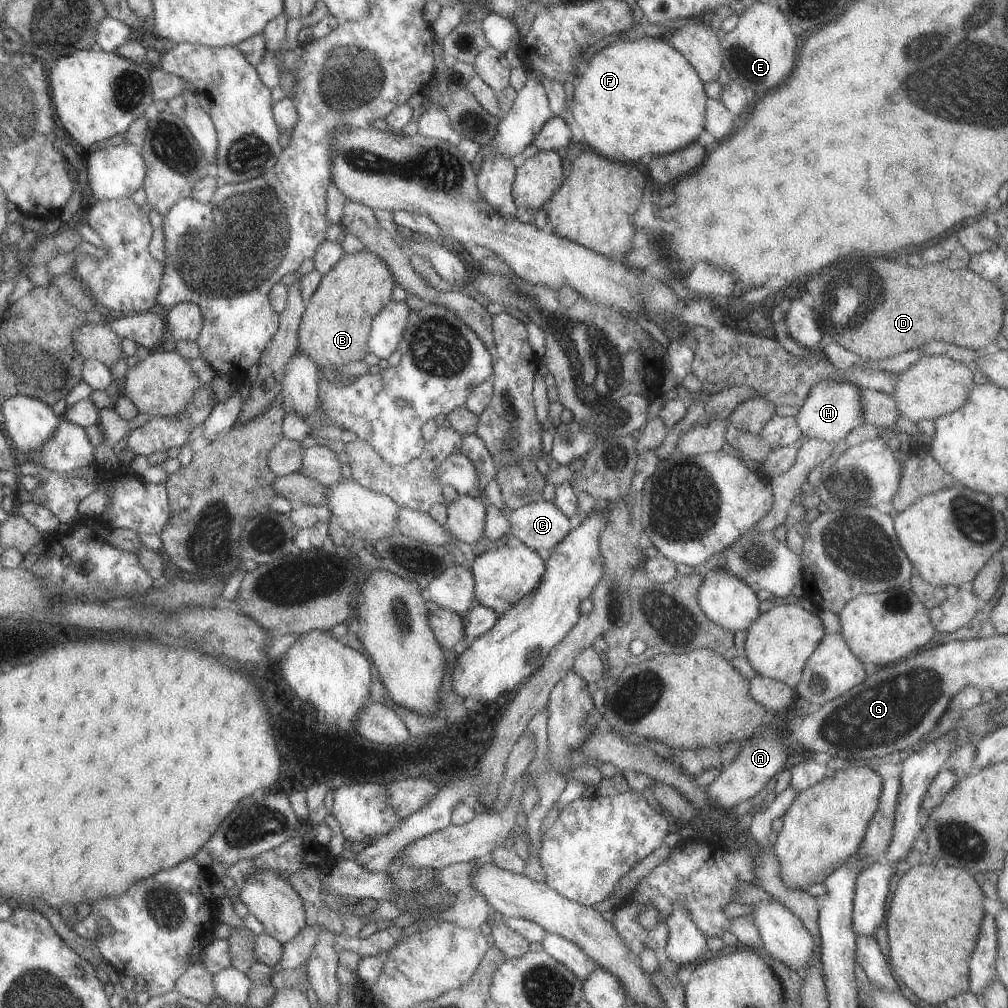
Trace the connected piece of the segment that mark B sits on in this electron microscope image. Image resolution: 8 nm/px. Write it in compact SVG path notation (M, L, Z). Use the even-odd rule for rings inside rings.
M368 250L344 254L332 269L323 275L320 286L310 300L306 302L304 315L301 319L298 332L298 348L300 354L310 356L310 360L321 371L324 368L332 369L335 373L348 362L362 361L368 355L366 340L370 334L370 326L374 316L383 310L390 302L392 292L396 286L396 280L384 260L378 254L372 254Z

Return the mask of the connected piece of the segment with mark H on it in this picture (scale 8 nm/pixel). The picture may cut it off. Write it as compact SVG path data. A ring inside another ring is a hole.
M824 380L811 389L802 407L795 416L796 426L809 439L818 439L828 444L838 443L856 427L864 423L860 388L851 383L836 383Z

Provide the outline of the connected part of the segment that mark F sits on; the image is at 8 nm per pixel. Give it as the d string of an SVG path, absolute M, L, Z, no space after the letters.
M645 36L644 38L640 38L640 40L618 40L616 44L610 44L610 46L602 48L600 52L596 52L590 58L588 63L584 65L584 72L576 78L571 112L572 120L578 123L578 126L580 126L584 133L584 148L589 148L611 160L622 156L626 160L634 160L636 162L636 160L640 160L652 148L654 148L654 157L656 157L671 154L672 152L676 152L676 150L682 150L688 144L695 142L705 130L706 102L708 102L708 97L705 94L704 83L702 83L694 68L688 63L688 60L678 50L675 50L668 44L663 37L653 38Z

